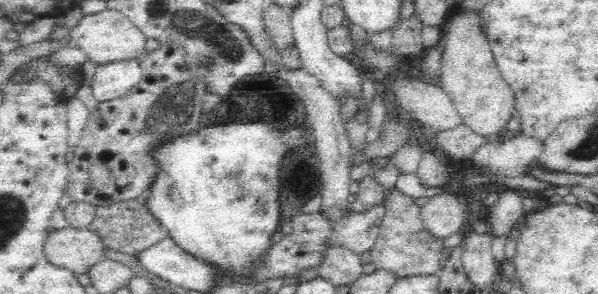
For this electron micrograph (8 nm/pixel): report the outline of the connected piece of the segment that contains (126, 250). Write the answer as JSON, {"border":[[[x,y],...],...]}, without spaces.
{"border":[[[137,198],[96,206],[95,219],[88,228],[100,234],[101,241],[104,241],[107,248],[135,257],[169,236],[162,223],[150,212],[148,204]]]}

